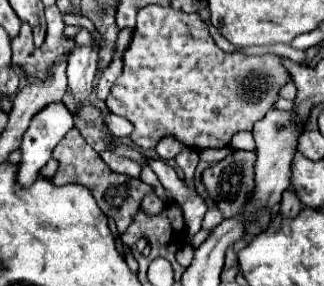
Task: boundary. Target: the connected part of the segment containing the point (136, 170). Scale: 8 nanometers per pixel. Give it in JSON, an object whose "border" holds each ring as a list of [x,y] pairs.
{"border":[[[108,150],[100,152],[100,156],[102,156],[102,160],[108,164],[108,168],[112,168],[114,172],[118,172],[118,174],[128,174],[128,176],[134,176],[134,178],[140,176],[140,166],[138,166],[136,162],[132,162],[132,160],[124,158],[124,156],[118,156],[118,154],[114,154],[114,152],[108,152]]]}

